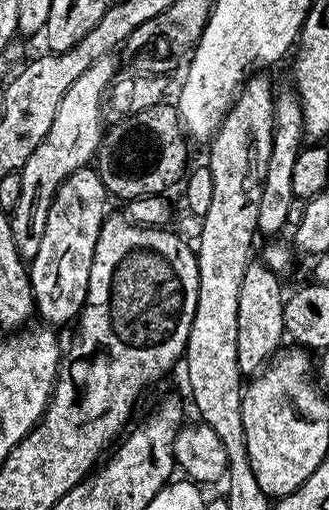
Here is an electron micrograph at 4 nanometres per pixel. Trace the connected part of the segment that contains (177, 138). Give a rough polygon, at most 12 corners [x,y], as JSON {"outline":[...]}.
{"outline":[[164,101],[104,130],[108,196],[163,195],[188,140]]}

